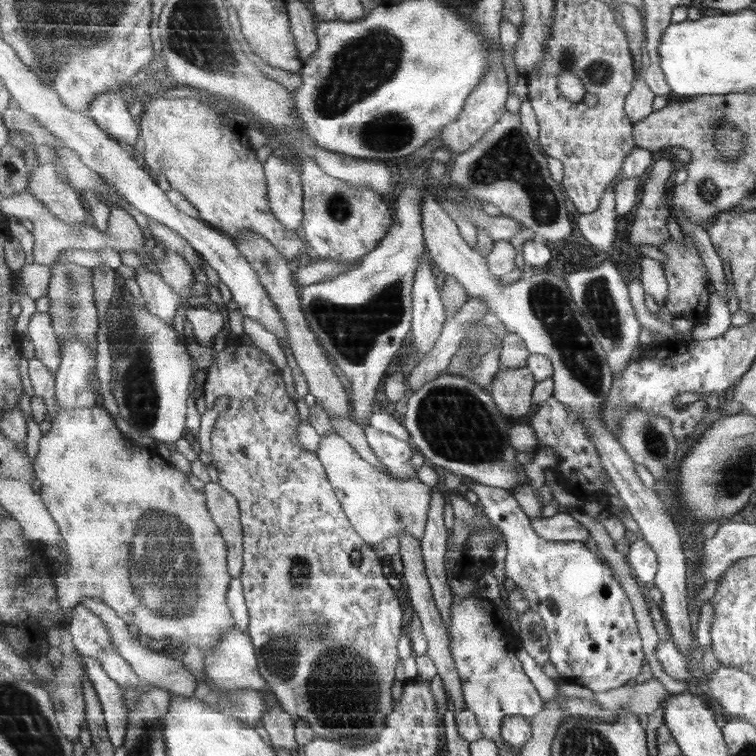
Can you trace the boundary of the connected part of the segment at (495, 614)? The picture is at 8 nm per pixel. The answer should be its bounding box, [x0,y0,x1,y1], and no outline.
[447,596,546,742]

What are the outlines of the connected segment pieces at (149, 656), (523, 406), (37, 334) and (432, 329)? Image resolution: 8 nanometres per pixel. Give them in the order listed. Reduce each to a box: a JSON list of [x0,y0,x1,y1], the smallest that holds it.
[[80,597,197,696],[492,367,535,419],[26,312,62,376],[412,254,448,358]]

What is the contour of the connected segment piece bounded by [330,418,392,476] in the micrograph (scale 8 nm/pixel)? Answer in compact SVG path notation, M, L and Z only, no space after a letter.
M330 418L330 423L332 424L333 430L338 433L340 436L343 436L345 440L349 442L356 449L356 452L361 456L361 458L368 460L373 466L376 466L380 471L386 472L388 475L391 475L388 472L388 468L379 460L379 456L371 449L371 446L368 444L366 430L363 426L358 425L352 418Z

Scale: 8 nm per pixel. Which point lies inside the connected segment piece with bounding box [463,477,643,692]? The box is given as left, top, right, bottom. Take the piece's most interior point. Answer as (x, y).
(593, 641)

